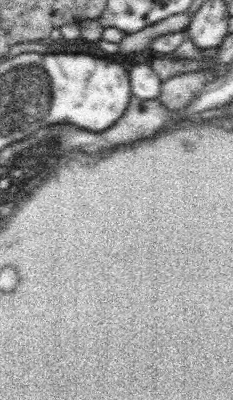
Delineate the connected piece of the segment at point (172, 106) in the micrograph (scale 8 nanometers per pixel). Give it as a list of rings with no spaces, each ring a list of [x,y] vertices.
[[[185,72],[163,82],[157,100],[166,109],[181,112],[193,102],[206,83],[201,72]]]

